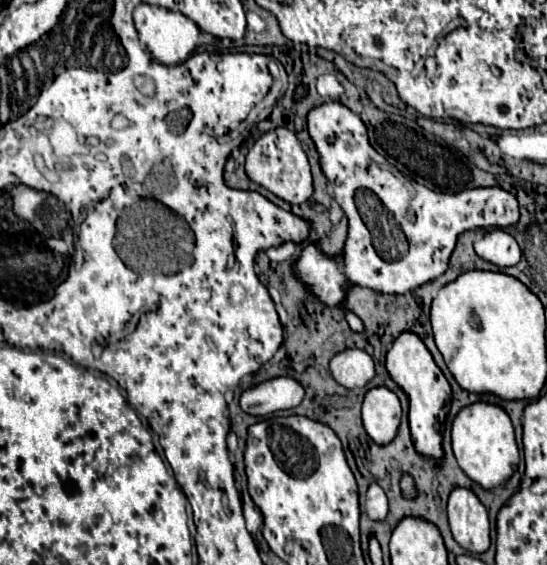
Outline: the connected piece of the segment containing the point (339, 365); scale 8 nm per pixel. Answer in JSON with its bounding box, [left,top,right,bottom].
[330,349,374,389]

